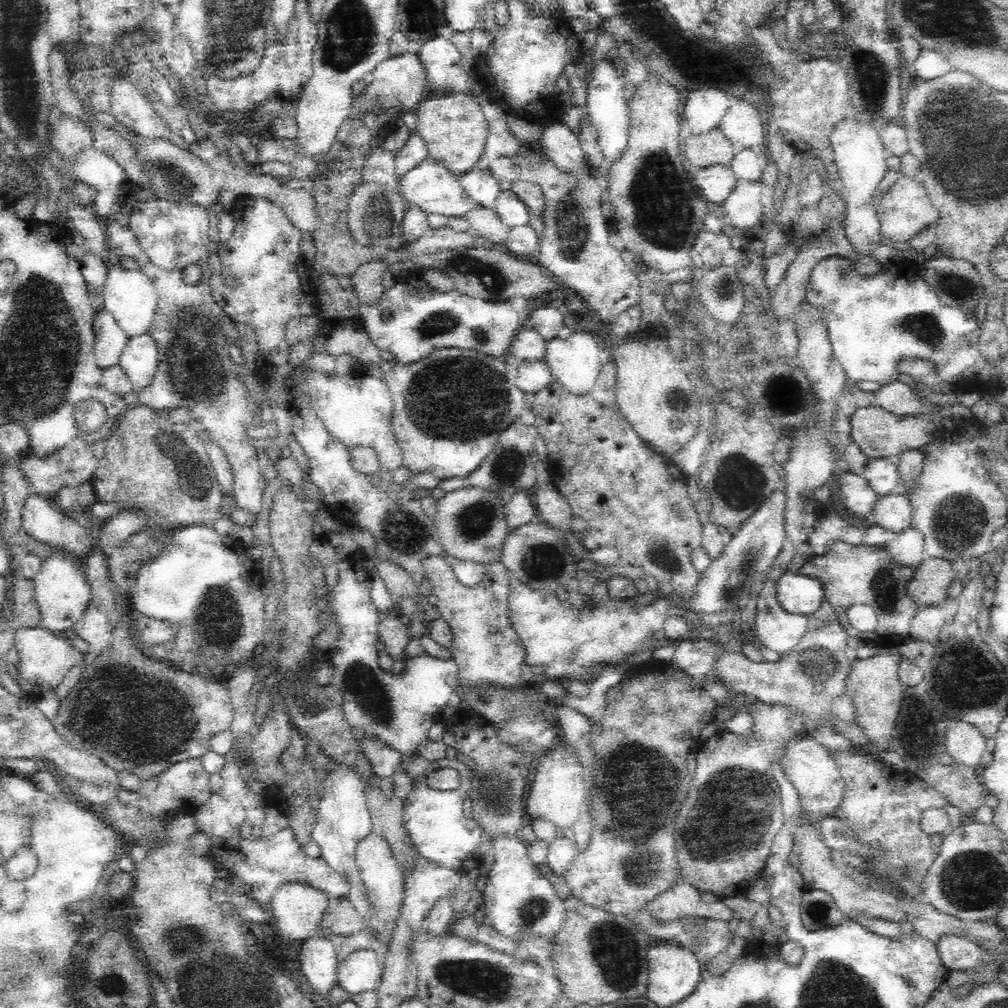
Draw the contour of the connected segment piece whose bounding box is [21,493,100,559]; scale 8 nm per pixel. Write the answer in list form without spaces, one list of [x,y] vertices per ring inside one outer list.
[[[32,493],[25,502],[21,518],[21,530],[28,533],[33,539],[50,545],[56,552],[64,553],[74,559],[86,556],[92,548],[92,536],[99,538],[100,528],[96,534],[88,532],[81,526],[71,513],[63,512],[54,505],[53,499],[45,495]]]

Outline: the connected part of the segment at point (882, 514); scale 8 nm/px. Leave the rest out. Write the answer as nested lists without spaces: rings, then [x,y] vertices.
[[[890,493],[874,503],[872,515],[878,525],[895,534],[911,527],[912,505],[907,495]]]

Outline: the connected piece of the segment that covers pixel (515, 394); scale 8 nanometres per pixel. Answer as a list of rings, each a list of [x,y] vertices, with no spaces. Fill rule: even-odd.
[[[435,349],[418,362],[380,362],[383,378],[394,399],[391,429],[403,452],[403,465],[412,473],[432,472],[436,478],[468,478],[484,462],[506,427],[510,427],[526,407],[522,392],[516,384],[508,382],[508,366],[488,354],[470,349]]]

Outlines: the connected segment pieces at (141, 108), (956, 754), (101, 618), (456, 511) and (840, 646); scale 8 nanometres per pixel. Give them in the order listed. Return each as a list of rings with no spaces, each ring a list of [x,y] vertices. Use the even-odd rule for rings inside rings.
[[[135,79],[112,82],[109,99],[109,112],[128,131],[138,137],[170,138],[172,131],[168,123],[155,111],[153,103],[137,90]]]
[[[952,722],[946,734],[946,754],[958,765],[976,769],[987,751],[987,738],[969,722]]]
[[[90,603],[84,614],[76,621],[73,631],[88,642],[90,652],[96,656],[109,648],[112,641],[112,629],[108,617],[102,614],[96,603]]]
[[[473,486],[447,492],[438,501],[433,516],[440,544],[448,555],[460,561],[480,564],[500,561],[504,541],[510,532],[504,509],[502,499],[493,490]]]
[[[826,599],[820,608],[807,616],[807,629],[798,644],[777,662],[754,662],[742,651],[719,650],[712,678],[720,681],[733,697],[756,699],[768,704],[785,704],[799,708],[807,718],[807,732],[825,722],[824,714],[830,710],[832,698],[845,692],[845,682],[851,669],[846,658],[847,630],[839,623],[834,607]]]

